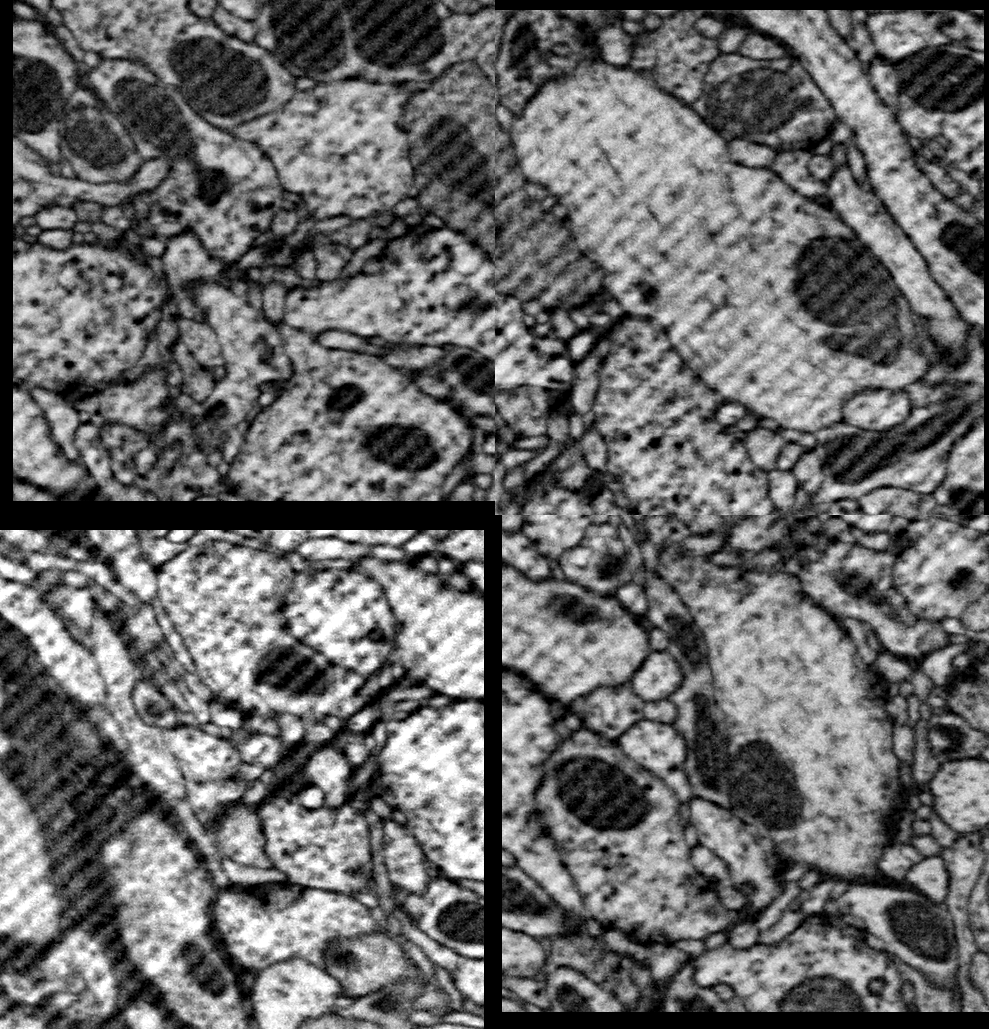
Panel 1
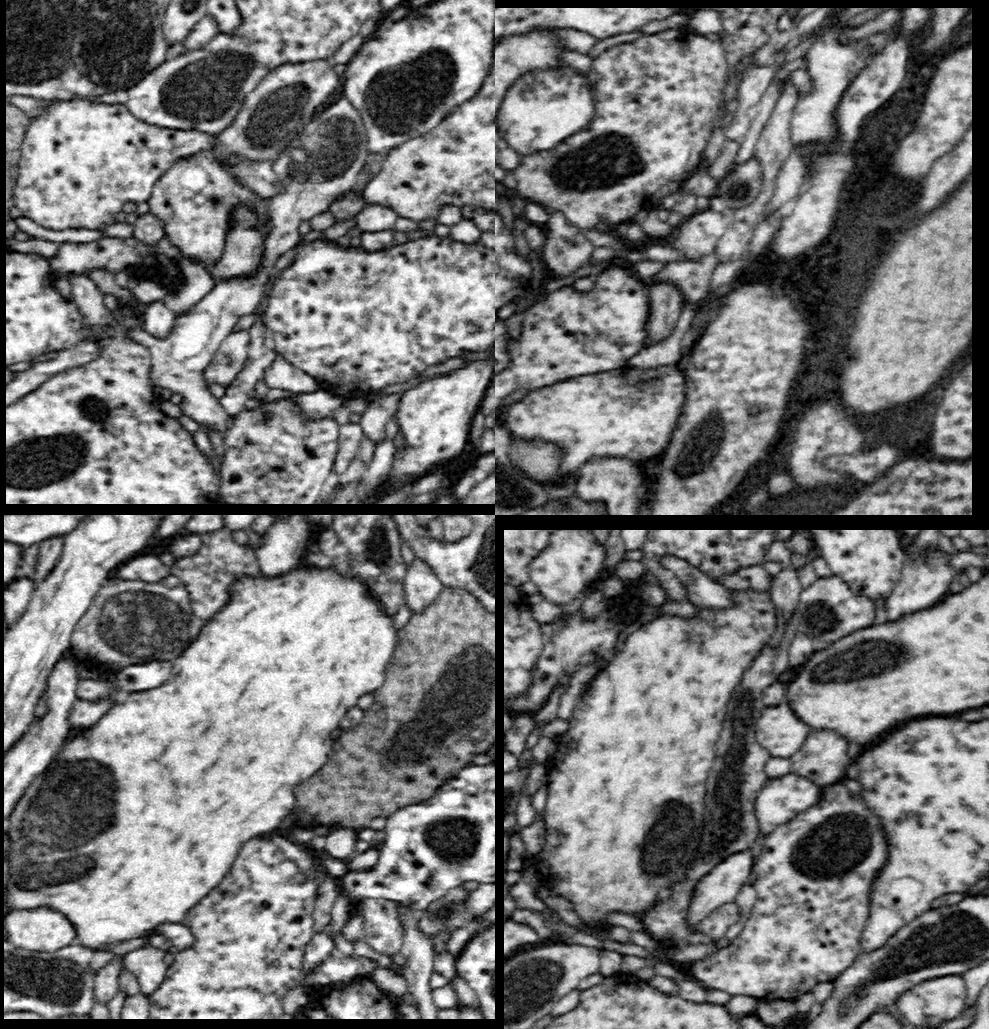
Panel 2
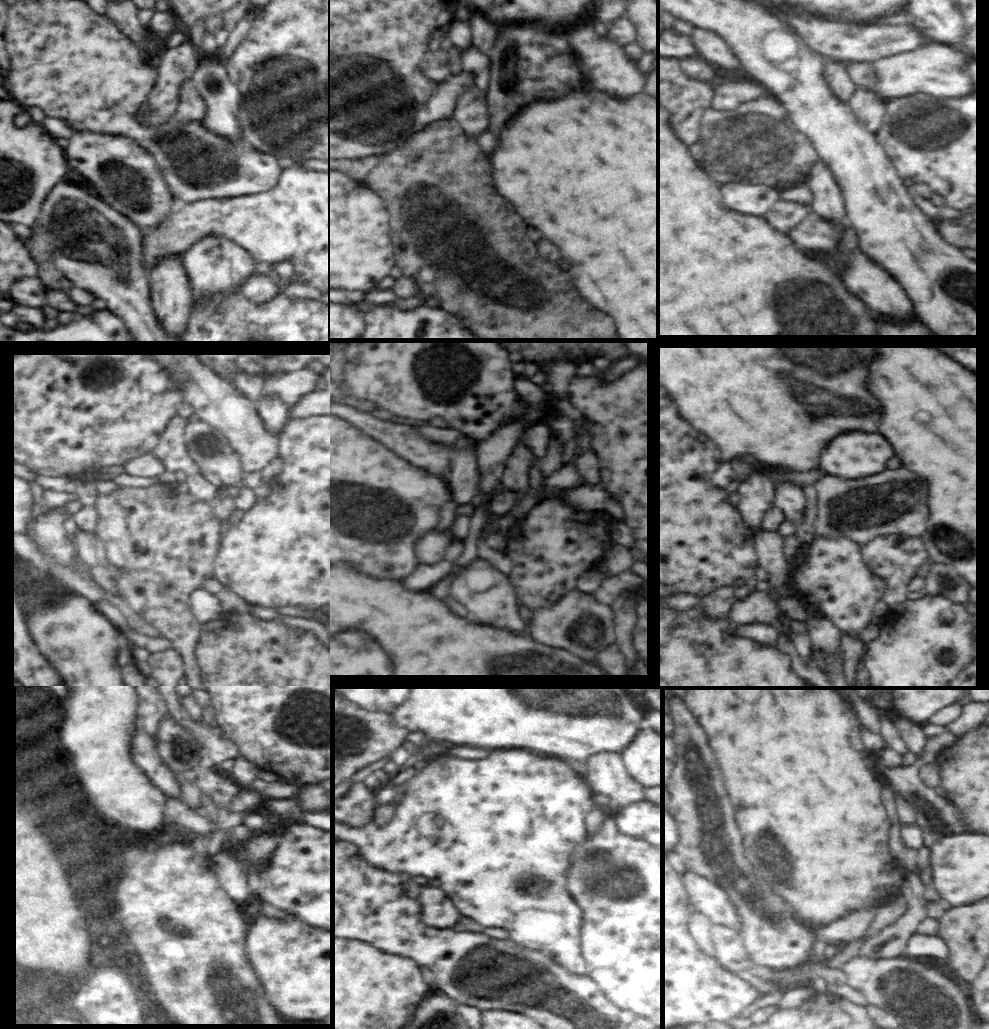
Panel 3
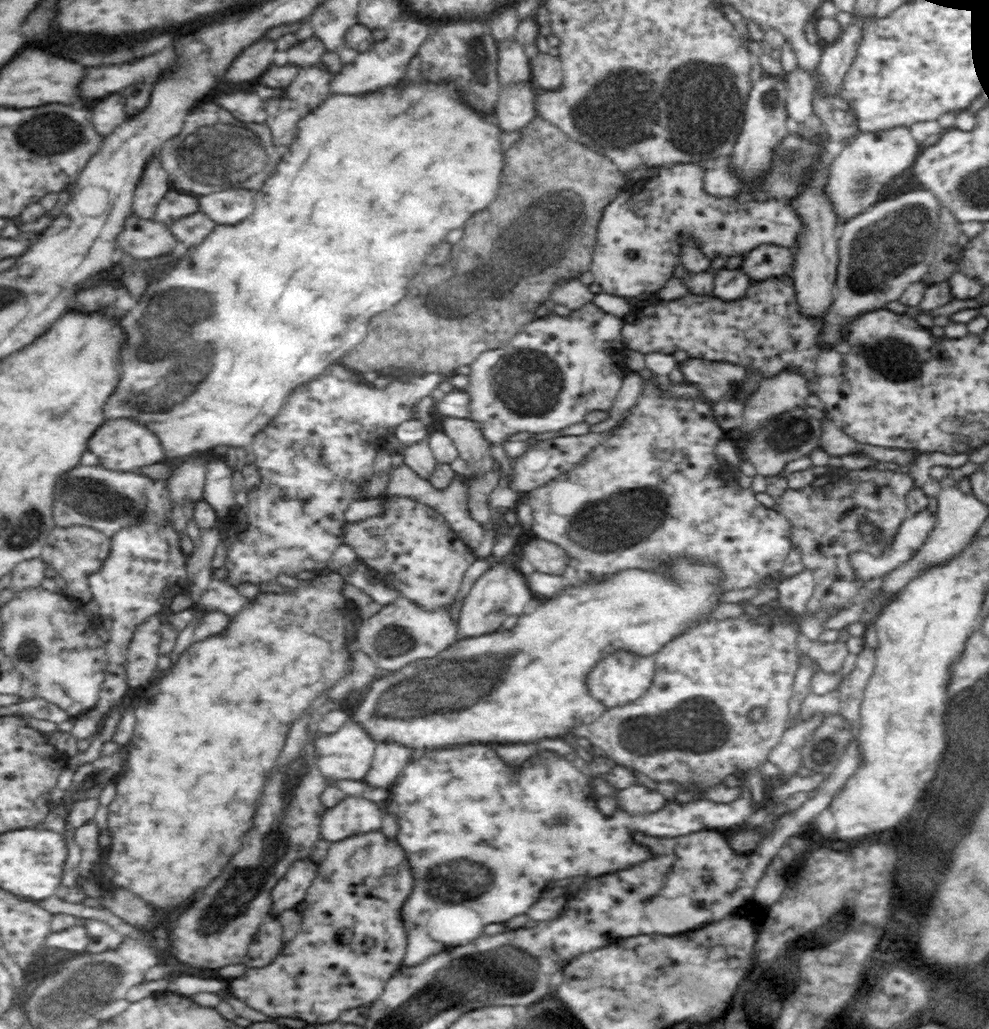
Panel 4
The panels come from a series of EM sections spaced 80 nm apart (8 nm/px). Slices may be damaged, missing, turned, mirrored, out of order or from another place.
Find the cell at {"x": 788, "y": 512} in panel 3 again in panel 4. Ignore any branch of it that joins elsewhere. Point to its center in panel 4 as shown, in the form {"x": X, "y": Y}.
{"x": 187, "y": 486}

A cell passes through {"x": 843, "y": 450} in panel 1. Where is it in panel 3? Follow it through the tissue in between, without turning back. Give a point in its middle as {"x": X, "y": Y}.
{"x": 863, "y": 509}

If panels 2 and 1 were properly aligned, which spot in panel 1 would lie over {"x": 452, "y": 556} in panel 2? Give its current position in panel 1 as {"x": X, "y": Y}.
{"x": 464, "y": 22}

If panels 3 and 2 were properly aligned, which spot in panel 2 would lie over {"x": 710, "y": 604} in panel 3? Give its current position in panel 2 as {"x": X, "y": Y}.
{"x": 698, "y": 578}

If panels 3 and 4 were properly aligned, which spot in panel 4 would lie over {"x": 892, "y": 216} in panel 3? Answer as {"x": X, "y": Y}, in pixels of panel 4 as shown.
{"x": 83, "y": 224}

